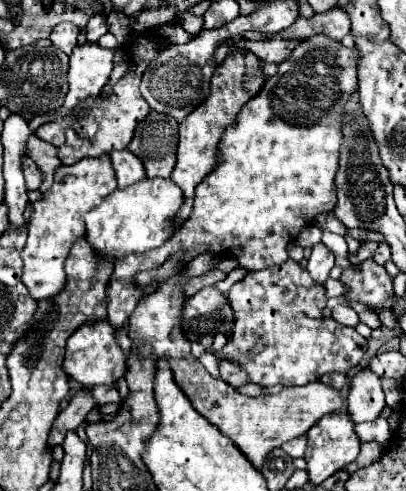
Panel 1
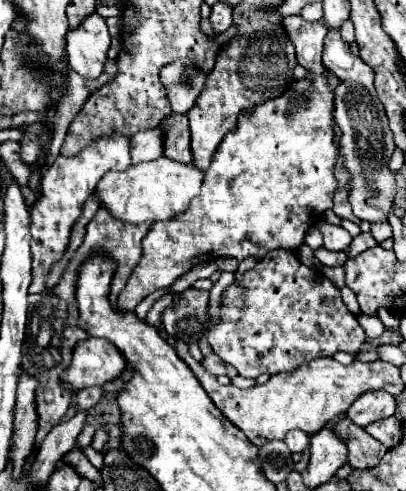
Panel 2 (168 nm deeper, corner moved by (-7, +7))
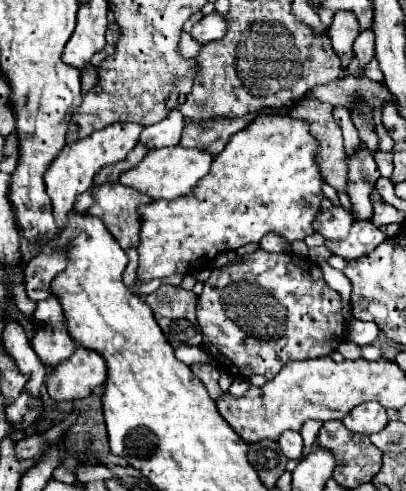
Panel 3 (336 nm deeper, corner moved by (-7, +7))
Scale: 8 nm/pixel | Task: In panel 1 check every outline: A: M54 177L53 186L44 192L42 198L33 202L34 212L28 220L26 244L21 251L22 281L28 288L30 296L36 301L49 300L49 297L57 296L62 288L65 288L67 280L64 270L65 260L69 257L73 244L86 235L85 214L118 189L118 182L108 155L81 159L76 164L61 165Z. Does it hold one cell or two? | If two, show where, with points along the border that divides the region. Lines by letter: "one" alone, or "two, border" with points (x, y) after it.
A: one

